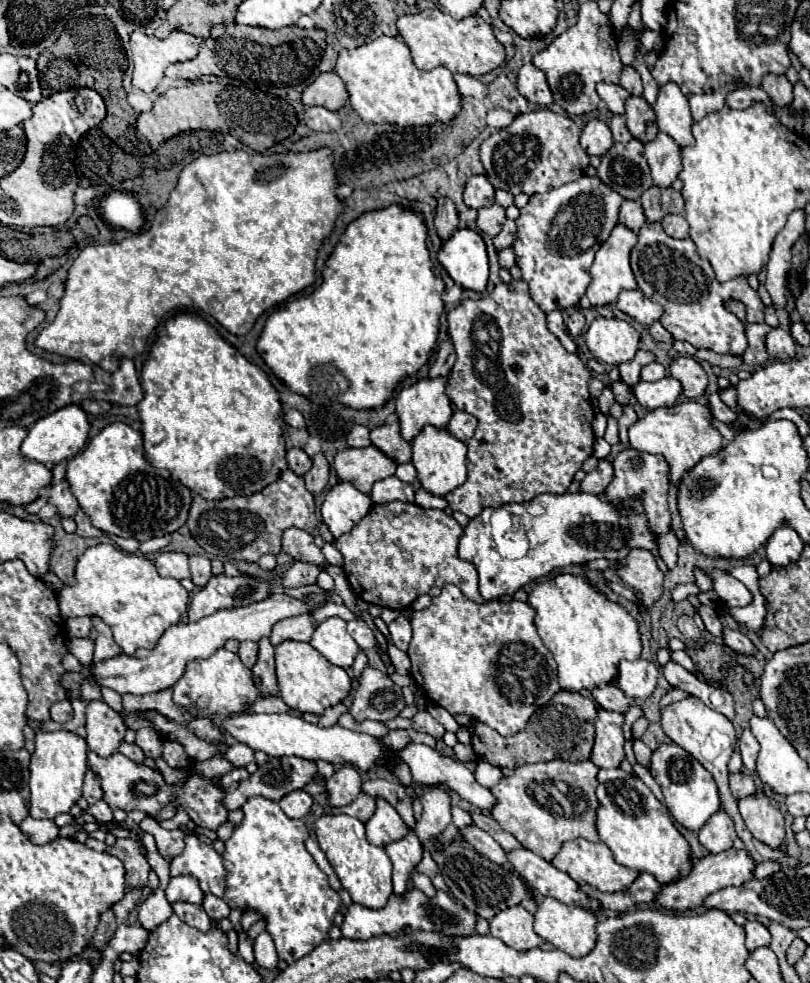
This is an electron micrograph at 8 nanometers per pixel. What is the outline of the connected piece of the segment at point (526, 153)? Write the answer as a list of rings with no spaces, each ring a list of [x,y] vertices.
[[[551,109],[523,113],[513,119],[505,133],[501,129],[481,143],[481,163],[495,189],[503,189],[513,195],[547,193],[585,175],[589,167],[589,155],[581,151],[579,137],[581,127],[567,115],[553,113]]]

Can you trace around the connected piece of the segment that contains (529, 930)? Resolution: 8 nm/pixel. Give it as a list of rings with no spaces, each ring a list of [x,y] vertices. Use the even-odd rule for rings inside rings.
[[[521,905],[499,911],[489,923],[489,933],[517,951],[529,951],[545,943],[533,931],[533,915]]]

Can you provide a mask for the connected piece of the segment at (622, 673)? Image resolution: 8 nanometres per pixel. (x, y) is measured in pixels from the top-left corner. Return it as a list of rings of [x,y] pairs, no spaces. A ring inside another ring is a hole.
[[[637,659],[637,661],[621,661],[617,685],[623,689],[625,695],[631,699],[647,699],[657,687],[659,671],[651,661]]]

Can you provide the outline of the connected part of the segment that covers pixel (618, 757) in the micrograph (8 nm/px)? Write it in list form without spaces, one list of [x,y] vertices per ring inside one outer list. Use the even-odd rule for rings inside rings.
[[[599,709],[597,711],[597,719],[595,719],[595,745],[591,751],[591,761],[597,767],[619,767],[619,763],[623,761],[625,753],[623,753],[623,715],[615,713],[615,711],[605,711]]]

